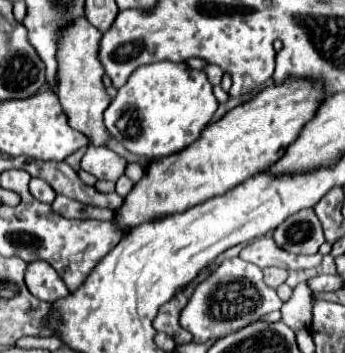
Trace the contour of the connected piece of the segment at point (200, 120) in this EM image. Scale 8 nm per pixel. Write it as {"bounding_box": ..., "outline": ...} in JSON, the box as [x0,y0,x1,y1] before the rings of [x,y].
{"bounding_box":[104,62,216,160],"outline":[[[154,62],[140,66],[118,90],[118,96],[104,112],[104,124],[132,154],[156,160],[190,146],[206,128],[216,108],[212,84],[202,70],[190,70],[182,62]]]}

